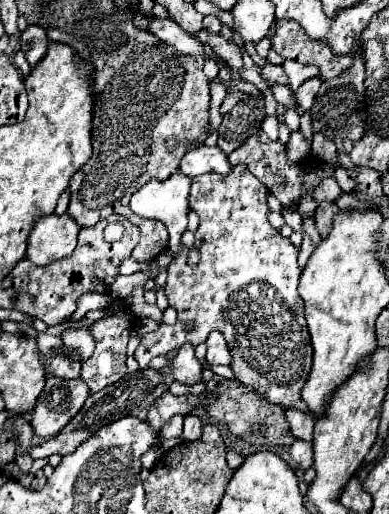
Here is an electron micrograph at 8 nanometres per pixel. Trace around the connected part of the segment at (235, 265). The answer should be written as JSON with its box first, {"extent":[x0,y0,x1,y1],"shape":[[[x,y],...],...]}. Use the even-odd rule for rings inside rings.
{"extent":[134,166,312,412],"shape":[[[234,166],[230,174],[216,176],[216,174],[202,174],[192,178],[192,188],[188,196],[188,206],[200,216],[200,226],[194,232],[196,240],[194,246],[200,250],[202,258],[200,264],[190,268],[186,264],[188,248],[182,246],[174,262],[170,262],[168,270],[168,282],[164,286],[164,294],[172,308],[178,312],[176,324],[160,324],[154,332],[140,336],[140,346],[134,354],[140,368],[148,368],[150,360],[160,354],[174,354],[182,344],[198,346],[202,344],[212,330],[222,332],[230,352],[232,352],[232,372],[236,380],[240,380],[244,386],[256,390],[258,396],[266,398],[272,404],[278,404],[280,408],[296,408],[310,412],[304,404],[300,392],[310,376],[312,368],[312,344],[310,334],[306,328],[304,318],[304,302],[298,294],[298,278],[300,278],[300,266],[298,266],[298,252],[288,238],[280,236],[270,222],[268,222],[268,188],[248,172],[246,166]],[[262,282],[268,284],[272,290],[248,290],[248,284]]]}

